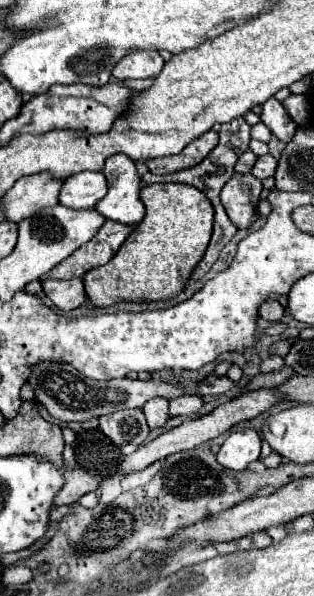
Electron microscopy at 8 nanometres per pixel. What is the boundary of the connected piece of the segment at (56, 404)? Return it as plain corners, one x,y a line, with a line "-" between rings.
39,362
35,366
31,366
31,376
27,380
31,384
31,388
35,390
35,402
41,404
43,408
47,408
47,412
61,420
61,422
83,422
83,420
91,420
93,416
105,416
105,414
113,414
117,410
123,408
143,408
147,400
155,398
155,396
163,396
167,400
183,396
183,394
199,394
199,396
217,396
217,394
225,394
229,392
231,380
227,376
217,378
217,376
207,376
195,390
181,390
177,386
165,384
165,382
153,382
153,380
129,380
129,378
119,378
119,380
109,380
109,382
97,382
97,380
89,380
85,376
81,376
71,364
67,362

